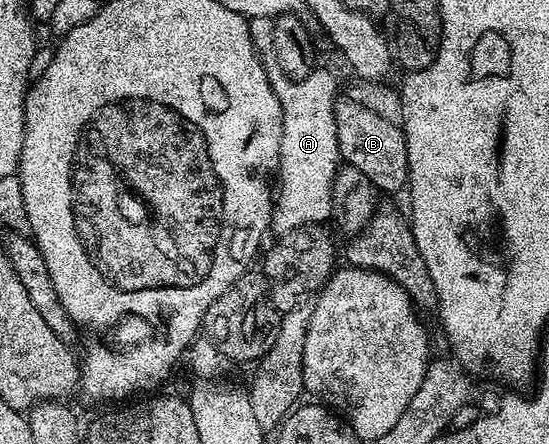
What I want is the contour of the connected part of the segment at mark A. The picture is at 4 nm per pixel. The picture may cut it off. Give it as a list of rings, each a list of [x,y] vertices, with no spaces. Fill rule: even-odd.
[[[275,64],[268,66],[269,82],[271,87],[275,91],[275,95],[279,99],[279,107],[281,108],[281,114],[283,115],[283,127],[281,128],[281,163],[279,166],[279,181],[281,177],[281,189],[279,185],[279,192],[275,197],[275,204],[273,206],[273,224],[271,226],[274,234],[280,235],[283,233],[290,233],[295,231],[299,227],[307,227],[308,225],[320,225],[328,222],[333,216],[333,184],[335,183],[335,175],[339,168],[339,162],[341,161],[341,152],[339,151],[339,143],[337,142],[337,131],[335,129],[335,98],[337,93],[337,81],[328,73],[327,70],[321,69],[322,67],[314,68],[311,75],[307,75],[303,79],[296,81],[291,79],[287,75],[283,75],[279,71],[279,67]]]

